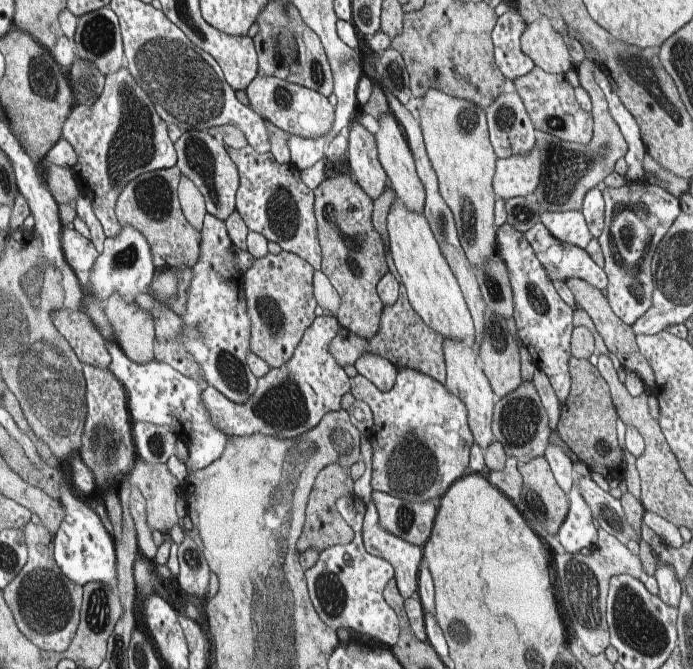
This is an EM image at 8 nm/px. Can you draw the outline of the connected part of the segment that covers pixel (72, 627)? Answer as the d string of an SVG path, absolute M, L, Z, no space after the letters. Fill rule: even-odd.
M30 521L24 528L28 558L24 568L3 590L18 628L30 642L47 653L64 652L78 630L83 587L68 580L58 568L53 555L54 538L44 525Z

